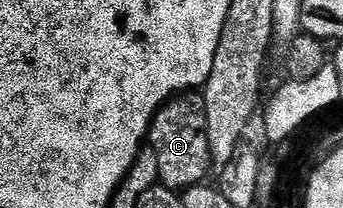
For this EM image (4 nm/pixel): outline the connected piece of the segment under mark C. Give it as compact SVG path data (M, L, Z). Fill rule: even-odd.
M178 93L158 109L149 127L148 146L159 161L159 183L169 191L185 192L188 187L204 184L212 165L207 143L206 106L201 93Z

